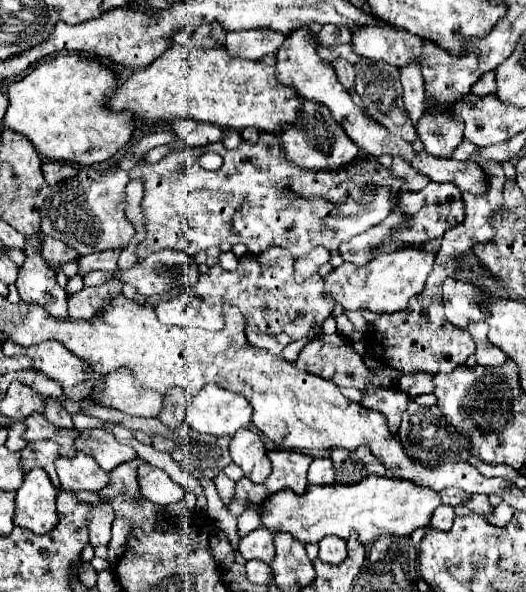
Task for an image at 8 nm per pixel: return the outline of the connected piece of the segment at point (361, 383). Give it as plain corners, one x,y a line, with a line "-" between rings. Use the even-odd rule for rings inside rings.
332,334
332,336
318,336
314,340
310,340
310,344
306,344
300,354
298,354
298,360
294,362
298,368
302,370
308,370
312,374
318,374
322,378
328,378
332,380
334,384
338,386
346,386
346,388
358,388
358,390
366,390
368,384
370,384
370,378
372,378
372,372
366,368
362,356
358,356
352,348
350,342
346,342
346,338
338,336
338,334

